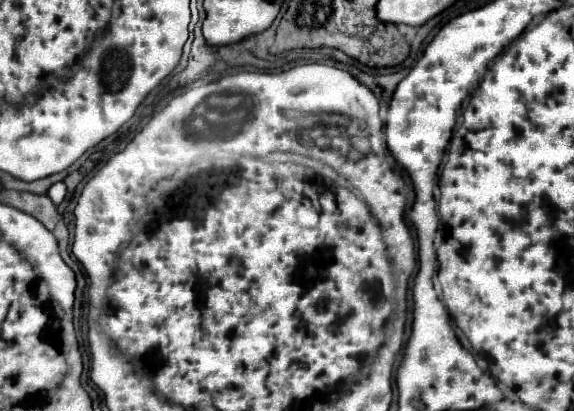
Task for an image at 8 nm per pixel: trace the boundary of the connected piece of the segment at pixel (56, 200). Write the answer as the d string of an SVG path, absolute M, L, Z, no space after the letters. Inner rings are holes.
M54 183L54 185L48 189L48 197L52 199L54 205L60 205L62 199L66 197L66 185L64 185L64 183Z

